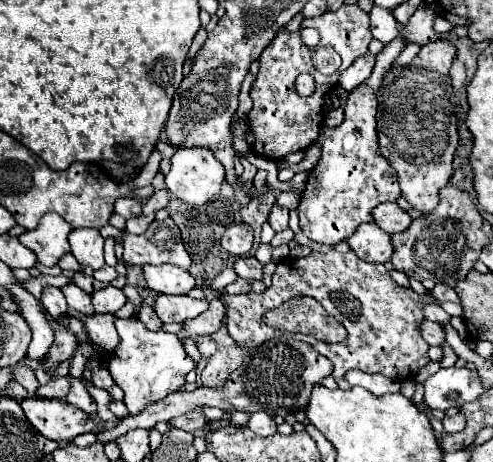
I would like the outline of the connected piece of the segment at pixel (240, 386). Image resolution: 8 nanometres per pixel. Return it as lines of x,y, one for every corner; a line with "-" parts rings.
276,337
270,339
254,349
248,351
242,367
230,375
230,381
226,381
226,387
218,389
208,389
208,387
198,387
192,393
170,393
166,399
152,403
142,411
140,415
130,415
120,419
116,427
106,429
98,433
98,441
108,443
118,439
130,429
152,429
158,421
170,421
178,415
184,415
192,409
210,405
218,409
236,409
236,411
246,411
246,413
256,413
256,411
266,411
270,417
286,417
288,413
296,413
306,407
312,387
320,383
324,377
332,373
332,363
330,359
322,357
318,351
314,351
308,343
292,339
292,337

